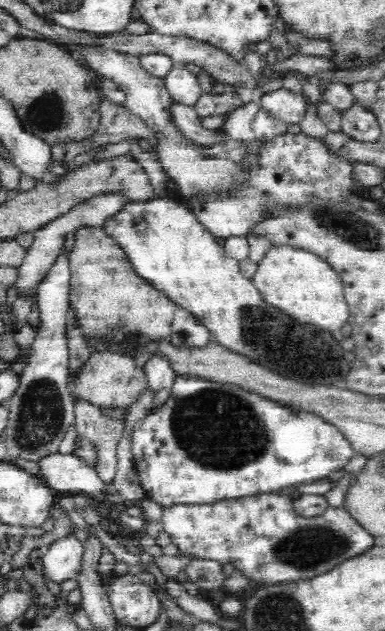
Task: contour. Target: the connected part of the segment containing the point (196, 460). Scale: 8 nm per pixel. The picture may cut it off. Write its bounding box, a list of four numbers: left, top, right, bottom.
[133,376,356,509]

